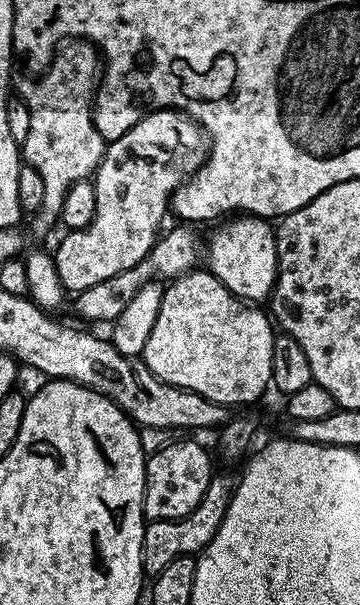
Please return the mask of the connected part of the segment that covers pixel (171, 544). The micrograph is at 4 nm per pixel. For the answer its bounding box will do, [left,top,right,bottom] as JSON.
[142,475,237,578]

